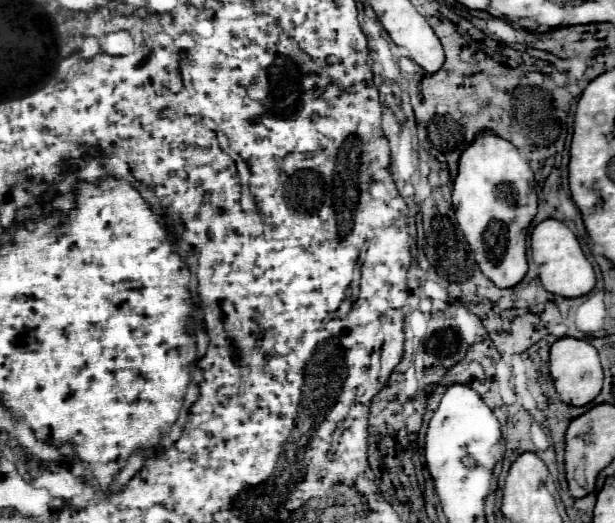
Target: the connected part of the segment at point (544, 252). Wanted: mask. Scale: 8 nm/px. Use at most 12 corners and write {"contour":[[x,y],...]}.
{"contour":[[562,221],[532,231],[540,283],[560,297],[588,295],[594,267]]}

